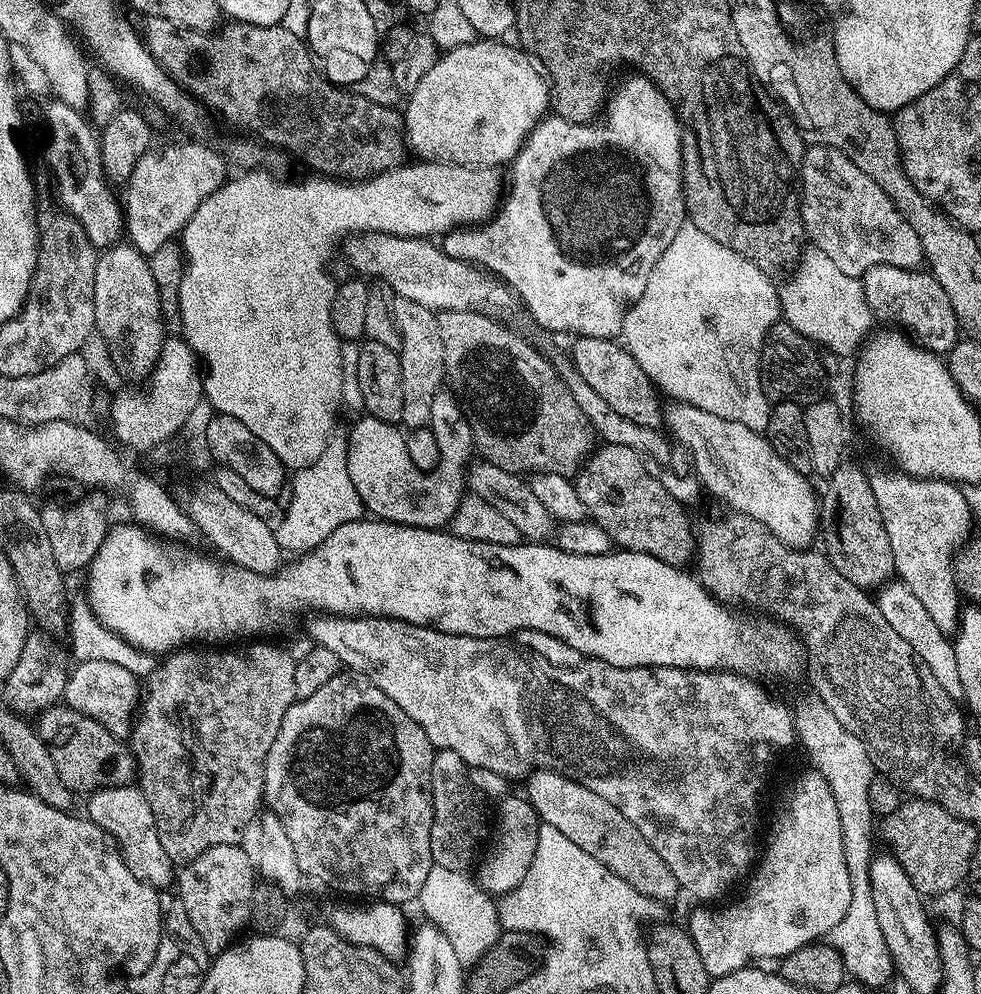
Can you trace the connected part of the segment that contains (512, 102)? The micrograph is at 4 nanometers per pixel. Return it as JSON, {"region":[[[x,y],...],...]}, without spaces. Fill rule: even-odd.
{"region":[[[477,38],[470,44],[463,44],[457,48],[449,48],[437,60],[429,72],[421,78],[418,86],[413,90],[412,94],[407,97],[408,109],[403,109],[403,135],[406,137],[406,144],[409,149],[412,148],[417,152],[417,157],[424,158],[427,152],[433,152],[435,159],[440,162],[451,162],[453,164],[471,164],[473,166],[500,166],[500,163],[511,161],[519,152],[520,147],[527,140],[532,129],[540,120],[545,118],[549,111],[549,85],[550,80],[540,73],[540,68],[535,64],[533,57],[527,51],[521,50],[519,47],[511,48],[508,44],[503,44],[500,38]]]}

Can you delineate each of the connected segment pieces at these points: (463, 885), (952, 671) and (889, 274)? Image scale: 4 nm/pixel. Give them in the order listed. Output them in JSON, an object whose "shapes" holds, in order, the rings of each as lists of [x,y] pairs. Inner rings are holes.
{"shapes":[[[[433,864],[430,874],[426,876],[426,882],[418,890],[418,896],[420,896],[421,910],[428,915],[425,916],[427,921],[442,930],[442,934],[446,934],[446,939],[454,949],[454,954],[458,954],[461,964],[475,966],[496,945],[497,940],[502,935],[502,929],[500,926],[500,913],[498,911],[497,901],[489,893],[485,892],[473,877],[471,880],[464,872],[467,871],[461,870],[456,866]]],[[[889,582],[883,585],[875,593],[875,596],[874,607],[876,611],[890,626],[894,626],[894,630],[898,630],[898,634],[902,634],[902,638],[906,638],[906,642],[912,648],[913,656],[927,671],[928,668],[932,671],[937,686],[948,697],[957,700],[957,702],[961,701],[964,697],[964,691],[962,690],[964,681],[958,676],[956,649],[953,641],[945,633],[938,631],[934,622],[926,614],[924,607],[914,598],[914,594],[910,594],[906,585],[899,582]]],[[[875,264],[862,276],[862,300],[876,312],[889,312],[905,320],[916,331],[915,339],[923,347],[944,354],[957,343],[958,321],[950,306],[950,298],[940,289],[935,279],[927,275],[916,277],[913,271]]]]}

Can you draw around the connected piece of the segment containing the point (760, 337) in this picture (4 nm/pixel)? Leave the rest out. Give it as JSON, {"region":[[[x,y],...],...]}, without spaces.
{"region":[[[685,222],[674,236],[674,240],[658,258],[650,278],[646,282],[646,290],[637,298],[635,304],[628,309],[624,316],[622,329],[622,344],[644,368],[649,379],[655,382],[661,389],[669,388],[673,397],[679,398],[685,404],[693,404],[710,414],[718,414],[718,418],[731,418],[734,422],[742,422],[746,426],[757,430],[768,428],[770,415],[770,397],[762,390],[760,385],[760,347],[764,344],[766,326],[771,326],[781,319],[782,309],[780,306],[780,293],[777,285],[771,284],[769,275],[764,273],[752,261],[741,257],[735,247],[729,246],[725,241],[703,232],[696,224]]]}

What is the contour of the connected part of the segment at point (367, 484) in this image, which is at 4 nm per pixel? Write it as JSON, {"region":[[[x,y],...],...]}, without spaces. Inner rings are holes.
{"region":[[[442,390],[437,394],[436,400],[432,405],[432,414],[429,423],[430,431],[435,434],[435,441],[438,442],[439,462],[431,469],[431,471],[420,476],[418,468],[412,465],[412,460],[407,462],[398,462],[396,458],[392,460],[392,464],[386,464],[380,472],[372,472],[372,468],[362,468],[362,460],[352,460],[358,458],[351,452],[347,452],[347,470],[351,478],[356,492],[360,496],[360,501],[363,507],[371,515],[377,519],[389,520],[396,524],[418,525],[420,528],[431,528],[433,530],[441,529],[451,523],[461,506],[463,505],[462,498],[468,490],[467,477],[468,469],[473,461],[472,452],[474,453],[475,431],[471,421],[464,416],[459,404],[454,400],[453,396],[448,393],[448,390]]]}

